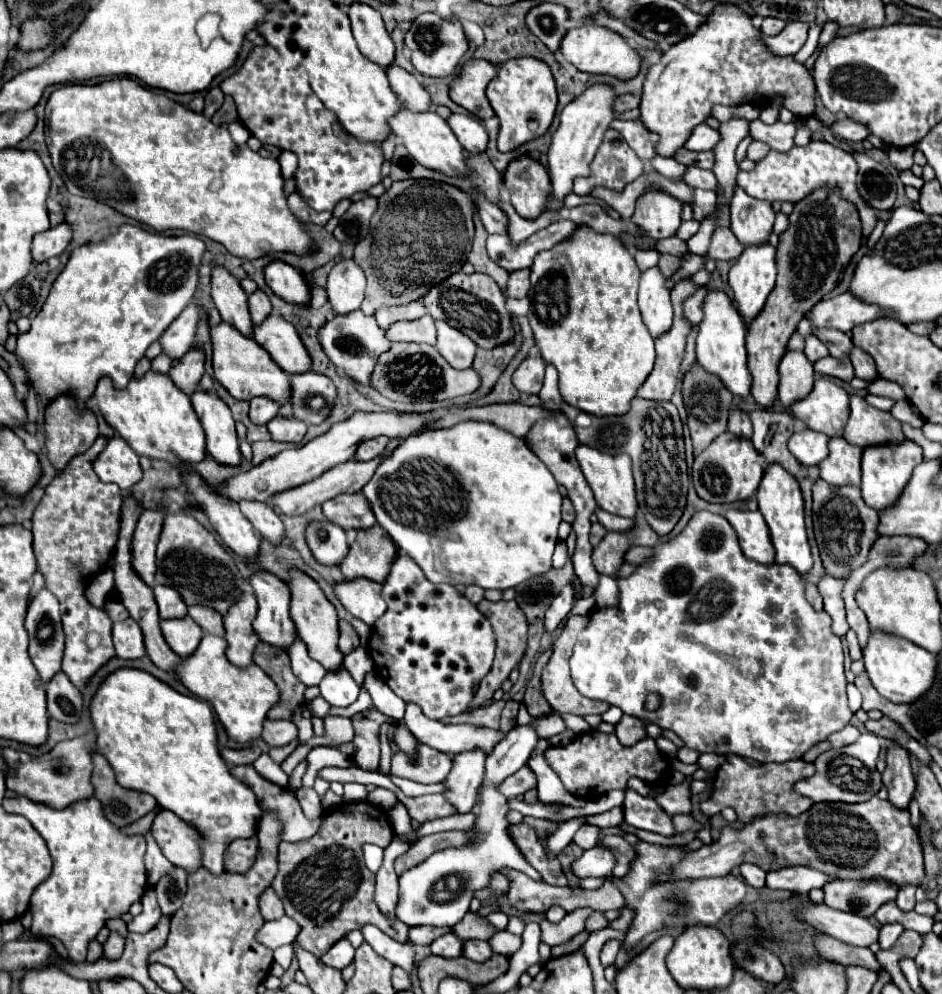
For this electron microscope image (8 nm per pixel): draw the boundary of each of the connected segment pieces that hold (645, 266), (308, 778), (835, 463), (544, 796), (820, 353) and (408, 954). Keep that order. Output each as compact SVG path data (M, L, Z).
M638 250L635 254L635 260L641 273L657 265L660 253L656 250Z
M315 747L307 755L307 771L303 775L303 785L313 787L313 781L317 779L317 773L323 767L359 767L353 757L341 753L339 749L327 749L327 747Z
M843 437L829 439L829 457L819 463L821 479L831 485L861 485L861 453Z
M540 739L528 760L529 767L537 776L538 798L545 804L559 803L574 808L584 807L586 801L570 794L558 775L547 763L544 753L550 747L545 739Z
M809 335L809 337L805 339L805 355L807 355L807 359L809 359L811 363L815 363L815 361L827 357L829 351L827 351L827 347L825 347L815 335Z
M365 925L363 929L365 941L387 961L391 961L393 965L399 965L401 969L407 971L407 975L411 975L413 967L415 967L415 949L411 943L397 943L391 941L389 937L383 937L383 933L379 933L379 929L375 929L373 925Z

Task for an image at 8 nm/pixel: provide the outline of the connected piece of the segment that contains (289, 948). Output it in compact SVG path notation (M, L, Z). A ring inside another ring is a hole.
M283 945L283 947L275 949L275 963L279 963L283 969L289 969L293 957L295 957L293 945Z

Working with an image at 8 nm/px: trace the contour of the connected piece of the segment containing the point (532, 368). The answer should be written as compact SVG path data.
M539 355L527 357L519 365L519 369L513 373L513 385L517 387L519 393L537 395L541 391L541 385L543 385L543 373L545 373L543 359Z

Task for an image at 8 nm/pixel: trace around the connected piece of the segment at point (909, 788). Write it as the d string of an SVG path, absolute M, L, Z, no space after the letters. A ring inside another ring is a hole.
M897 743L887 753L887 773L885 773L883 785L889 791L887 799L891 801L893 807L909 809L909 803L911 803L913 791L915 791L915 777L911 771L909 753L903 747L899 747Z

